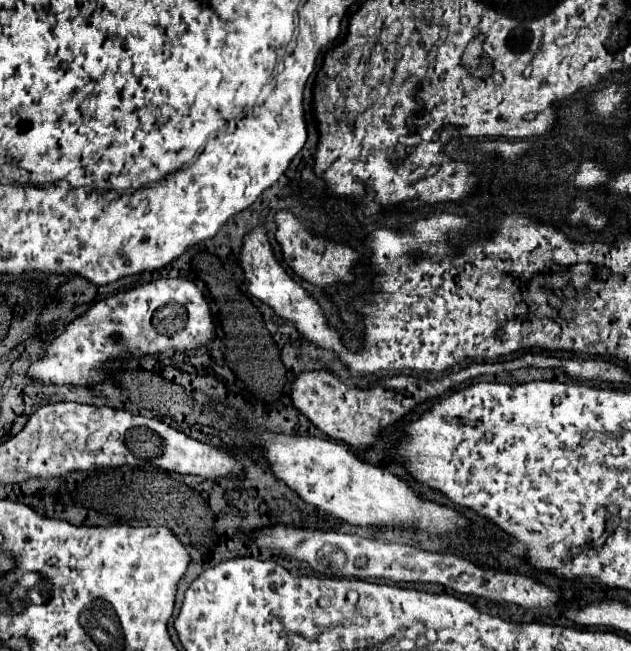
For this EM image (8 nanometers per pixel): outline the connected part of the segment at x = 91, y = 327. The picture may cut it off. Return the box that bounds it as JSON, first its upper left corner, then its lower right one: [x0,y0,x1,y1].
[28,278,214,386]

